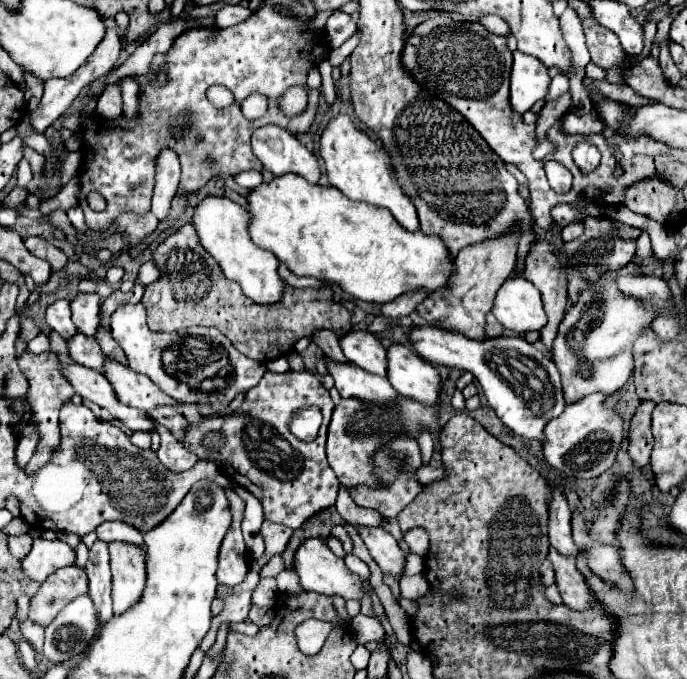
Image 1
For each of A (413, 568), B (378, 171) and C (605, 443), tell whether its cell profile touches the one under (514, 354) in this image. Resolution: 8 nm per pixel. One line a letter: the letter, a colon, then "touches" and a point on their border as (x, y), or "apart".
A: apart
B: apart
C: touches (549, 420)

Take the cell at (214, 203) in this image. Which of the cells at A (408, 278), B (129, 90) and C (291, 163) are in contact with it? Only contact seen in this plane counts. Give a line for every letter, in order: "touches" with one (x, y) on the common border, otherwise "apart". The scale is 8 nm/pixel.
A: touches (253, 241)
B: apart
C: apart

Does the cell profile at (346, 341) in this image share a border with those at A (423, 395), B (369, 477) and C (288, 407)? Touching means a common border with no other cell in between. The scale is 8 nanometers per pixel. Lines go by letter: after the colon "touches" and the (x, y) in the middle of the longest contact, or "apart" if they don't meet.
A: touches (386, 362)
B: apart
C: apart

